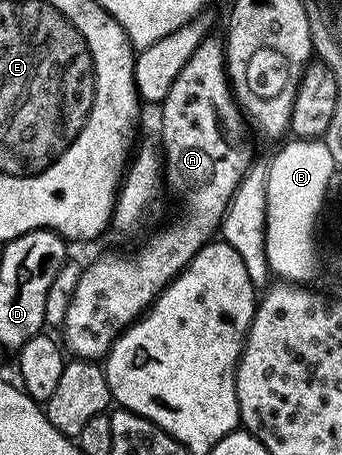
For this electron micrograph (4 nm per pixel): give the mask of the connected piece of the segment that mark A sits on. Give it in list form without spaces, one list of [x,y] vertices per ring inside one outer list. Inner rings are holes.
[[[216,38],[205,39],[201,42],[201,46],[197,46],[197,50],[193,50],[193,58],[189,58],[189,62],[185,62],[185,66],[181,69],[181,74],[177,74],[177,78],[173,81],[173,86],[169,89],[169,94],[165,94],[162,105],[158,109],[158,112],[160,111],[159,136],[163,139],[163,144],[161,143],[161,155],[165,161],[165,180],[168,185],[171,183],[172,190],[179,195],[179,200],[183,203],[183,213],[181,213],[172,224],[167,224],[160,232],[153,233],[136,252],[107,252],[104,256],[97,257],[88,268],[86,265],[86,267],[80,271],[79,277],[77,278],[77,290],[73,290],[73,298],[69,302],[69,310],[65,310],[65,318],[61,325],[61,331],[63,331],[63,336],[61,335],[62,347],[66,349],[72,357],[96,362],[102,361],[104,357],[106,357],[107,351],[111,349],[111,343],[119,337],[119,333],[122,332],[123,329],[128,328],[129,325],[134,324],[135,321],[155,303],[155,299],[163,293],[164,288],[187,267],[187,263],[189,263],[205,245],[212,243],[214,236],[211,235],[213,235],[214,232],[216,235],[216,233],[220,231],[223,217],[227,212],[227,207],[230,205],[234,192],[237,191],[239,183],[243,180],[243,176],[246,175],[248,168],[253,164],[250,146],[247,144],[231,144],[229,138],[235,137],[236,134],[241,133],[243,130],[242,126],[238,124],[241,118],[241,109],[239,105],[235,103],[235,97],[231,90],[231,81],[227,78],[227,53],[225,51],[224,41],[222,39],[215,39]],[[223,120],[227,120],[227,134],[229,137],[223,133]]]

